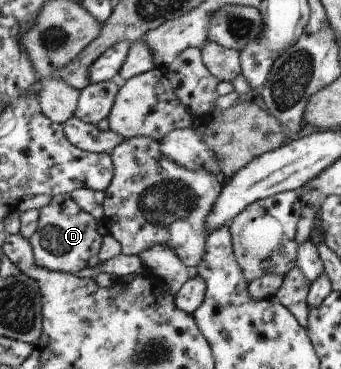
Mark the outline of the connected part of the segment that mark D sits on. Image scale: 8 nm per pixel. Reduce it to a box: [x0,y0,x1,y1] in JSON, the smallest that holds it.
[31,196,103,273]

